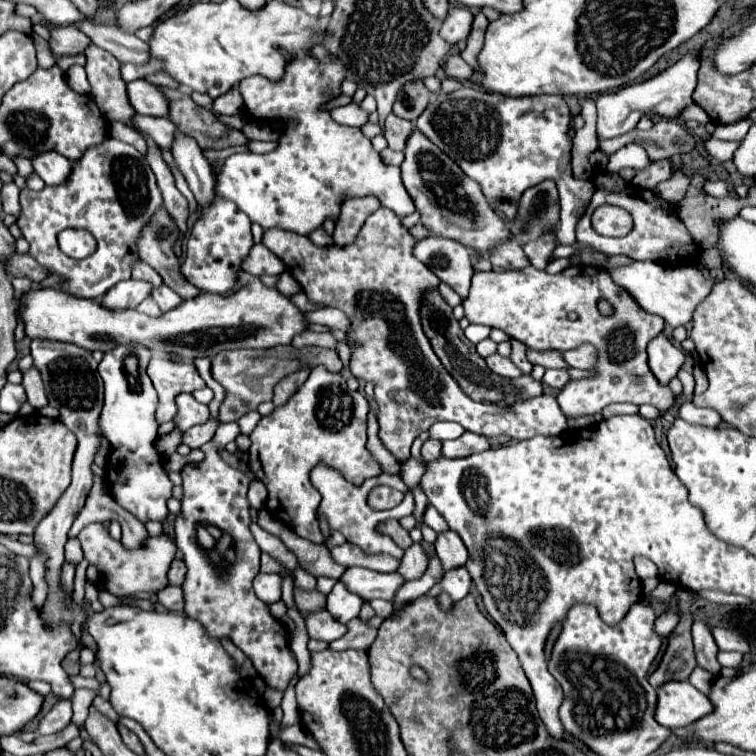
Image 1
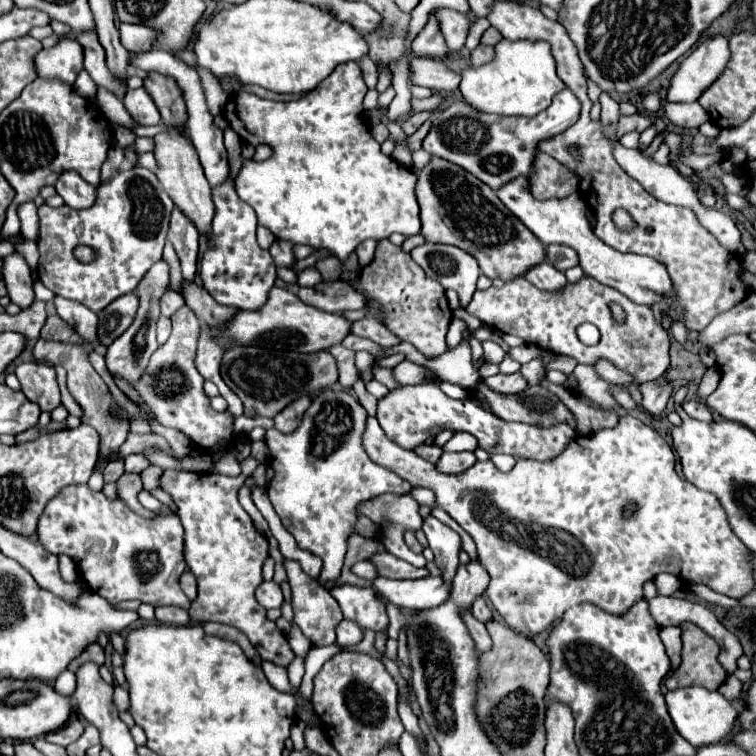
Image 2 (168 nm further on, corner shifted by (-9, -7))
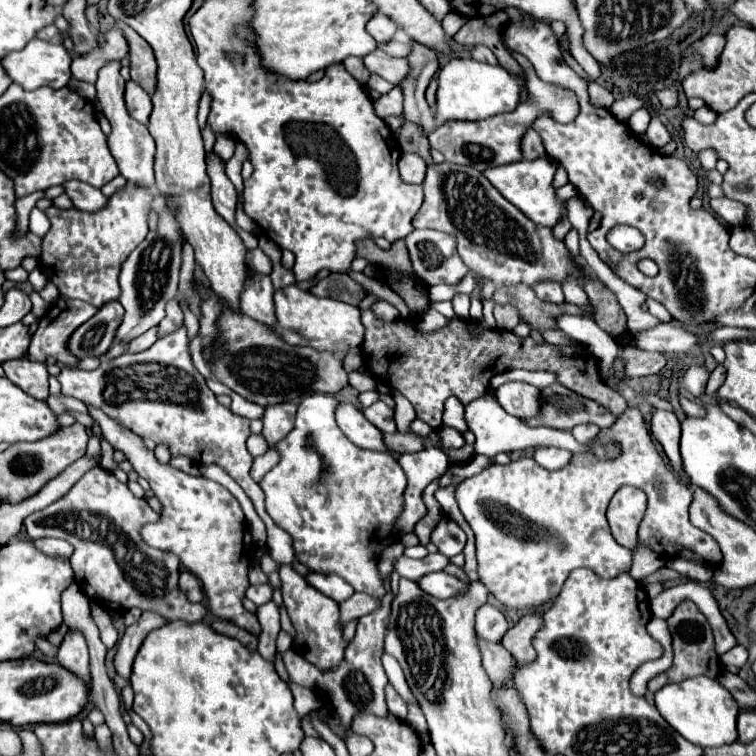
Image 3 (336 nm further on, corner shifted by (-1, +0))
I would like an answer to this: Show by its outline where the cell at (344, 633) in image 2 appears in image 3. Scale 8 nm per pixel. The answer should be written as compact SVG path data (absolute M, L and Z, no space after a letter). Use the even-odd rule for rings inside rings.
M353 593L349 599L339 603L341 609L341 621L347 623L351 619L359 619L379 607L379 601L367 593Z

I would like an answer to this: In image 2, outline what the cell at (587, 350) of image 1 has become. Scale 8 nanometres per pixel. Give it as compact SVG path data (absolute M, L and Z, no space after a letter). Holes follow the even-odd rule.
M605 358L597 360L597 362L593 364L593 368L595 368L595 372L597 372L603 380L607 380L607 382L611 382L611 384L627 384L627 382L633 382L633 378L631 378L629 374L625 374L623 370L617 370L615 364L609 362L609 360L605 360Z

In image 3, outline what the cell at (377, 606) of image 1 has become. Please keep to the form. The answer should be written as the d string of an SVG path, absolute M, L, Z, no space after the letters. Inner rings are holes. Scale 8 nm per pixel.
M483 605L479 611L477 611L477 635L485 641L491 641L491 643L501 643L501 637L507 633L509 629L509 623L505 619L505 615L495 609L493 605Z

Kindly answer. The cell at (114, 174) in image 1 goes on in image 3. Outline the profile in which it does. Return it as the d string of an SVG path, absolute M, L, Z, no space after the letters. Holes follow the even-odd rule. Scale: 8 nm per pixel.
M127 185L109 197L109 205L97 213L81 213L79 209L47 209L51 221L49 233L43 237L43 255L39 269L53 281L61 295L81 299L97 309L119 299L119 271L129 253L147 237L147 215L151 211L153 193L135 185Z

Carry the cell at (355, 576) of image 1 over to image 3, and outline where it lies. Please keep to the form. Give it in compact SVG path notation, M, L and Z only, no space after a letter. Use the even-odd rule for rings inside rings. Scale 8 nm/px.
M429 573L423 579L419 579L419 587L437 597L437 599L449 599L449 597L457 597L459 593L467 591L467 583L463 583L461 579L449 575L449 573Z

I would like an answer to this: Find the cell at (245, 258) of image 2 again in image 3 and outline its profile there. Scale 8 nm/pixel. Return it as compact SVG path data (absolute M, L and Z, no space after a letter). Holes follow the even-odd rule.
M247 273L245 289L241 293L241 311L249 315L251 319L265 323L265 325L275 325L275 313L273 313L273 285L269 277L257 275L257 273Z

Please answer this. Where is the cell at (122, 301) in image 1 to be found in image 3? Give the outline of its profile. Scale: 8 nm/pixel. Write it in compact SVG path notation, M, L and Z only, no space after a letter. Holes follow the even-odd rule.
M119 301L103 305L85 325L73 333L73 337L69 337L69 353L73 353L77 359L103 357L115 339L121 317L123 307Z

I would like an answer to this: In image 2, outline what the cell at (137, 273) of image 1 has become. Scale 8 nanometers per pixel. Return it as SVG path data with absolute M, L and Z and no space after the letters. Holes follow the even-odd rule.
M169 288L165 292L165 296L161 298L161 314L163 316L173 316L177 312L177 308L181 308L185 304L183 296L179 292L175 292L173 288Z

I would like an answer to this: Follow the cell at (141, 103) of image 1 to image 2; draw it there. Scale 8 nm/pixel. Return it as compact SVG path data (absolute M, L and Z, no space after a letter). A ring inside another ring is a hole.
M145 88L127 90L123 104L129 110L129 114L133 116L133 120L137 120L141 126L161 124L161 114L159 114L153 98L149 96L149 92L145 92Z

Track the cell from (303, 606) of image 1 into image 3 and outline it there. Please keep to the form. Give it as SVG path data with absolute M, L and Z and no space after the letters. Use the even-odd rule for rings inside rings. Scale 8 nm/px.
M281 565L279 575L281 575L281 589L283 589L283 603L287 607L289 619L297 633L297 637L293 641L293 649L321 671L329 671L329 669L337 667L349 645L349 641L343 639L339 605L333 599L329 599L327 595L313 589L311 585L307 585L307 581L297 571L293 571L291 565Z

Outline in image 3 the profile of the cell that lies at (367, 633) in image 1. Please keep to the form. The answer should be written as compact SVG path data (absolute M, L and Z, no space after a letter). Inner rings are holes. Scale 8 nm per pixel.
M409 705L409 715L407 715L407 719L405 719L415 731L427 731L427 723L425 723L425 715L421 713L421 709L419 707L413 707L413 705Z

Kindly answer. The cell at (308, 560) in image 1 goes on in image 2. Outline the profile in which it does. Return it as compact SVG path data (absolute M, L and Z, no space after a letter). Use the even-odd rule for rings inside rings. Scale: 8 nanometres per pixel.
M357 562L357 564L353 564L353 568L351 568L351 572L355 574L355 576L359 576L359 578L365 578L365 580L373 580L375 576L377 576L377 572L375 572L375 566L373 564L369 564L369 562Z

